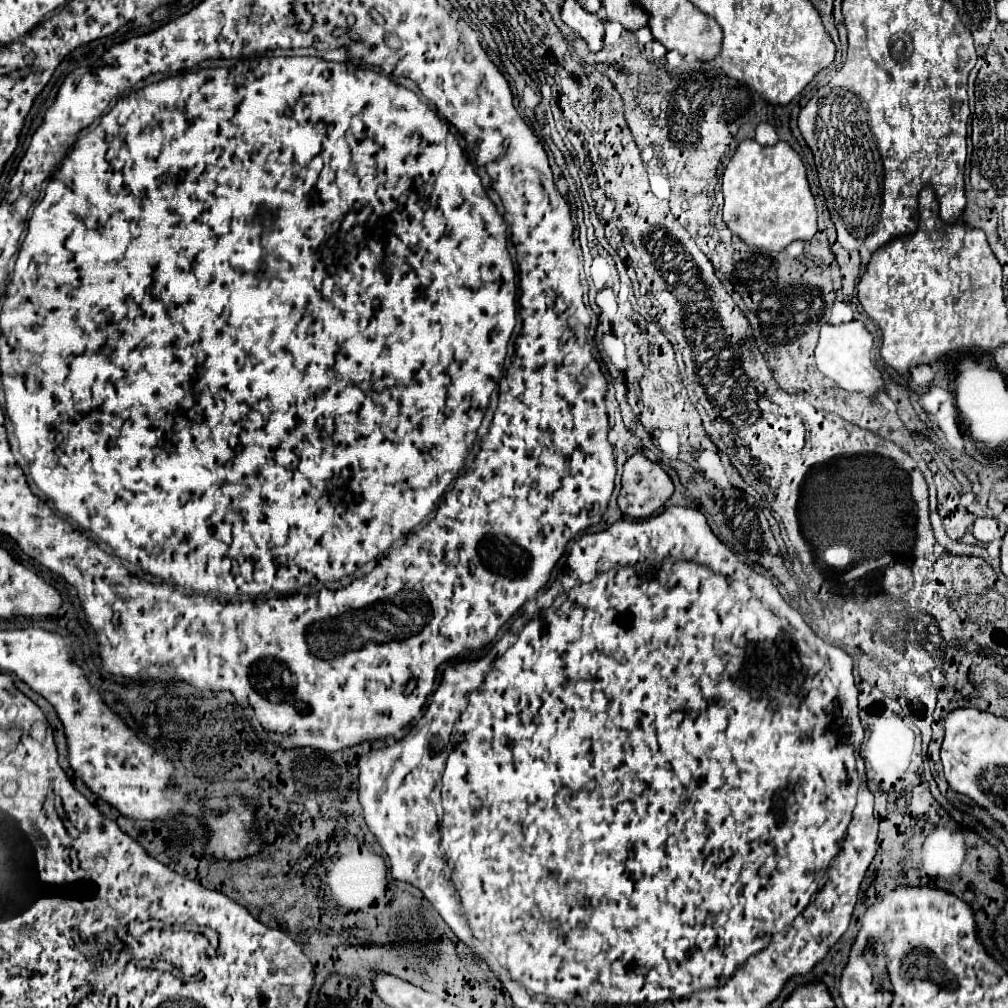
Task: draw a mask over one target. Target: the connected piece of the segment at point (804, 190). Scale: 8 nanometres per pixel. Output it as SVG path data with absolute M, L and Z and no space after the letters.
M745 140L737 146L735 154L727 162L723 172L723 220L743 242L765 248L771 252L783 250L793 240L811 240L817 232L817 210L815 198L809 190L809 182L805 176L805 166L797 152L787 142L777 142L775 146L761 146L755 140Z

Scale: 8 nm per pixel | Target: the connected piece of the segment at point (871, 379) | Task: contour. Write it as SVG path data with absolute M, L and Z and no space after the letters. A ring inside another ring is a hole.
M849 322L849 324L841 324L841 326L821 324L821 336L819 336L819 344L815 350L817 368L825 376L835 380L843 390L865 392L867 398L875 400L877 394L881 390L885 390L885 382L881 378L881 372L875 368L875 364L869 356L871 344L873 344L873 338L867 332L865 324L861 324L861 322Z

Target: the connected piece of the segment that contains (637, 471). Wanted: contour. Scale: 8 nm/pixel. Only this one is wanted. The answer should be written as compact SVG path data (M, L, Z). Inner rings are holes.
M635 454L625 462L619 492L619 508L631 518L647 518L659 510L673 494L669 474L643 454Z

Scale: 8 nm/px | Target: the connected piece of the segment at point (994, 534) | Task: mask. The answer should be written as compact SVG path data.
M979 518L979 520L975 520L975 526L973 526L973 536L983 544L1003 538L1005 532L1007 532L1007 526L995 518Z

